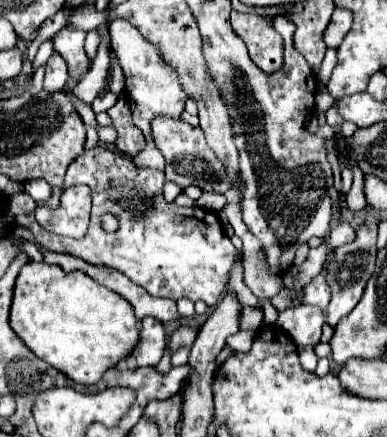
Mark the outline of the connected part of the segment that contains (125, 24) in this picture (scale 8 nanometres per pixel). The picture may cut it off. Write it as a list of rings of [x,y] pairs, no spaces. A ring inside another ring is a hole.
[[[125,19],[111,21],[109,33],[111,47],[117,54],[119,65],[121,65],[123,75],[125,75],[125,92],[129,103],[131,103],[131,109],[133,109],[131,110],[133,123],[141,129],[141,133],[145,135],[145,141],[147,141],[145,149],[139,155],[133,157],[133,163],[137,167],[164,170],[166,165],[165,157],[159,153],[159,149],[155,147],[153,137],[151,137],[151,119],[157,117],[157,115],[167,115],[167,117],[179,119],[189,95],[179,85],[179,77],[177,77],[175,69],[165,65],[165,61],[161,61],[161,55],[159,55],[157,47],[151,45],[149,41],[145,41],[141,37],[141,33],[137,33],[137,29],[133,25],[129,25],[129,21],[125,21]]]

